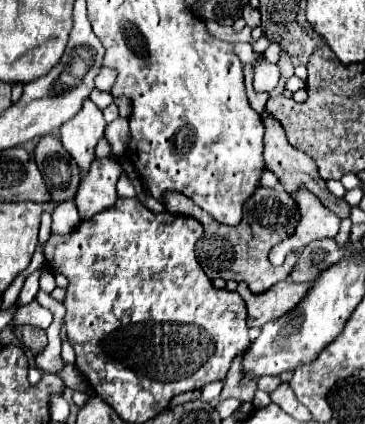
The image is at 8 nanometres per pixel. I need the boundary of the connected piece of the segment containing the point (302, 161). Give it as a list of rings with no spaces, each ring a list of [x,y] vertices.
[[[263,113],[263,117],[265,117],[265,151],[263,151],[263,157],[265,157],[267,169],[277,175],[277,179],[281,181],[281,185],[285,187],[285,191],[287,191],[289,195],[295,195],[301,187],[305,187],[307,191],[311,191],[313,195],[317,195],[317,199],[321,199],[321,203],[323,203],[329,211],[333,211],[335,215],[339,215],[341,219],[345,219],[345,217],[349,215],[349,205],[345,203],[345,199],[337,199],[335,195],[331,195],[331,191],[327,189],[325,181],[319,177],[313,159],[309,159],[309,155],[305,155],[303,151],[299,151],[299,149],[295,149],[295,147],[291,147],[291,145],[287,143],[285,131],[281,129],[279,121],[271,119],[267,113]]]

